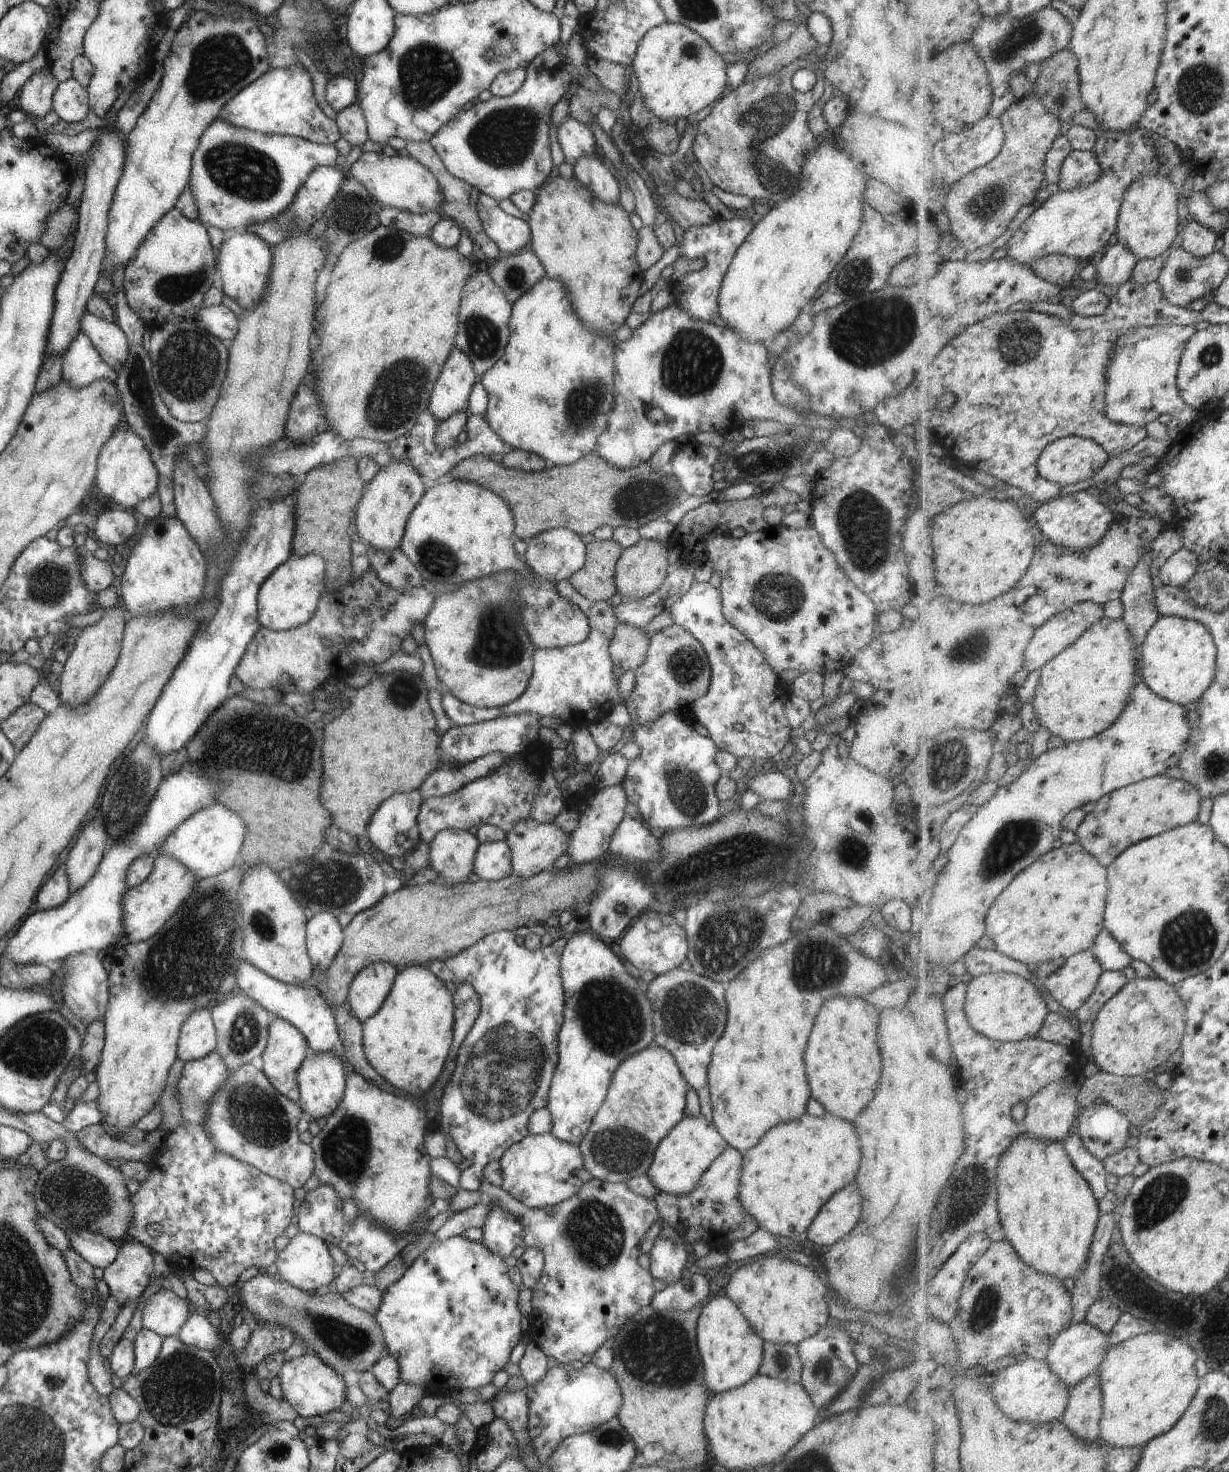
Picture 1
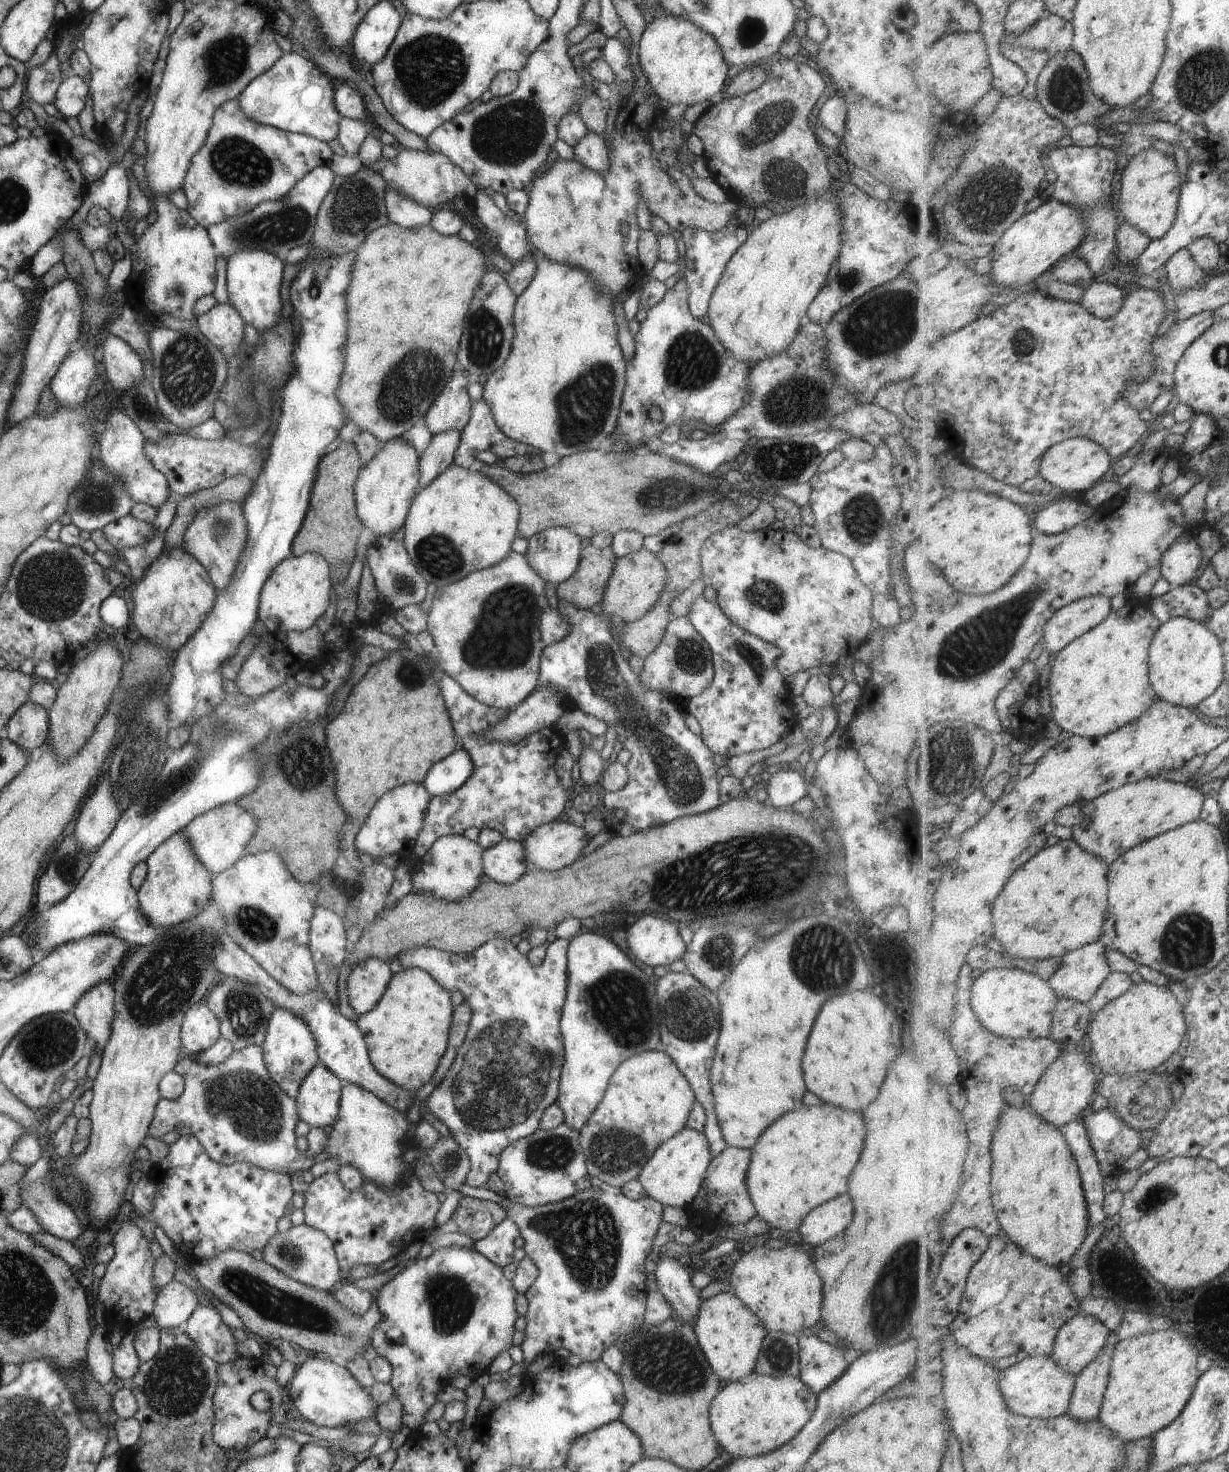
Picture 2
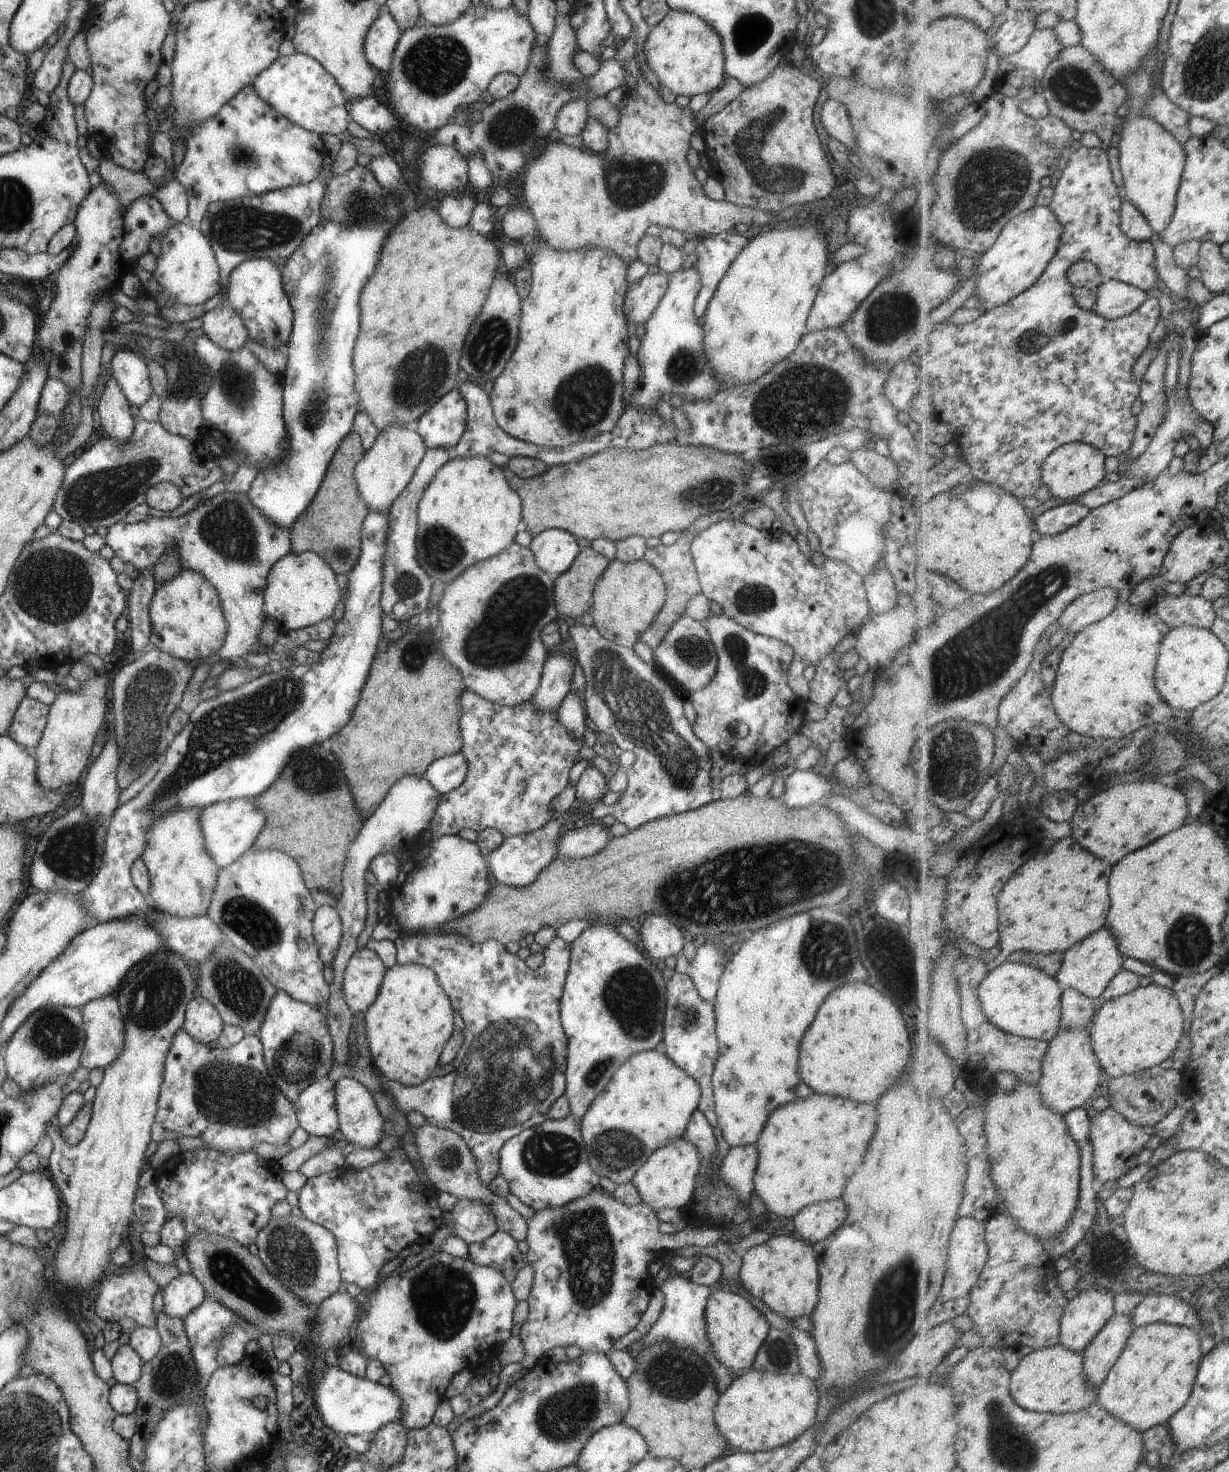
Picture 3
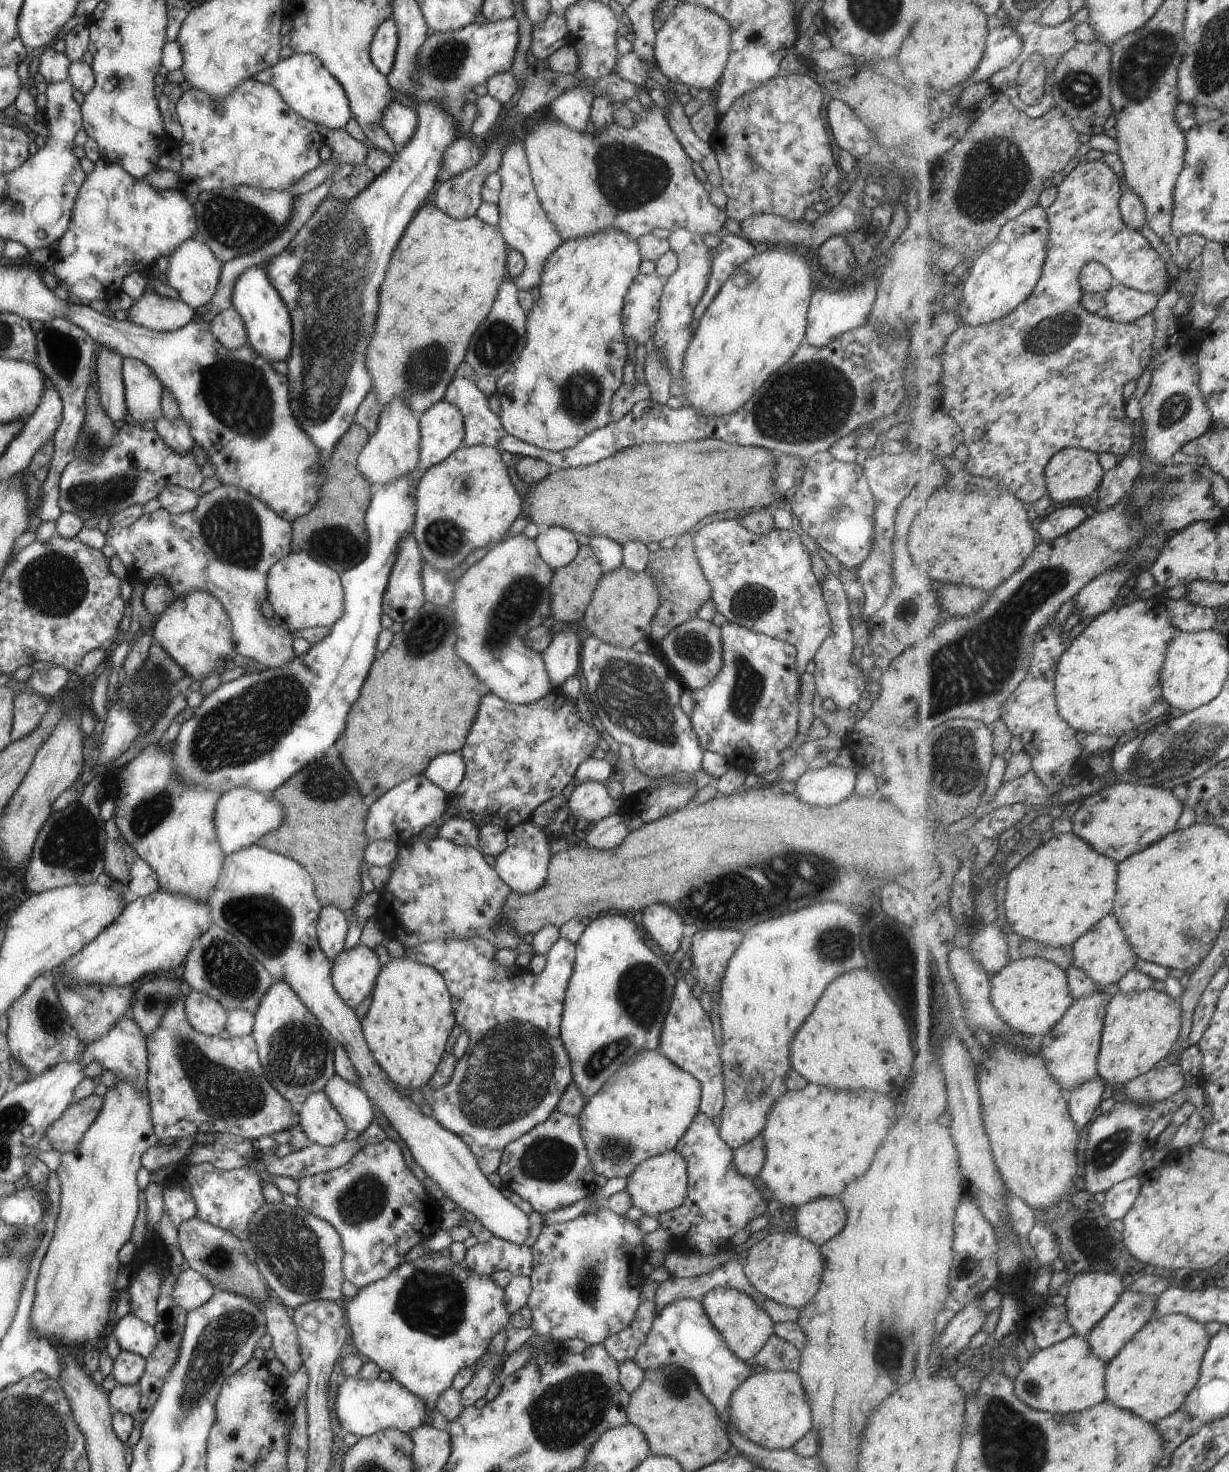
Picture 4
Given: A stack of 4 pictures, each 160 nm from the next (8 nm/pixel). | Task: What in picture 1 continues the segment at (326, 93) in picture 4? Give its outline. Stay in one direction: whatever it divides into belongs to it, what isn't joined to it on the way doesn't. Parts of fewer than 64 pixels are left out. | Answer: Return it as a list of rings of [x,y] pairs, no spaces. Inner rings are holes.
[[[301,64],[287,69],[268,69],[233,95],[220,108],[217,117],[250,131],[301,137],[315,144],[332,144],[340,137],[340,132],[334,119],[321,111],[311,89],[311,76]]]

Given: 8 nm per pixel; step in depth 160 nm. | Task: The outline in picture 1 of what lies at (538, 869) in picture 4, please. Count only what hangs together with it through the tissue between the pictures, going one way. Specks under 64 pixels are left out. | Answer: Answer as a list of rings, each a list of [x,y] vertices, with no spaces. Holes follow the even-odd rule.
[[[504,841],[479,843],[475,851],[472,872],[484,881],[498,881],[510,874],[510,848]]]

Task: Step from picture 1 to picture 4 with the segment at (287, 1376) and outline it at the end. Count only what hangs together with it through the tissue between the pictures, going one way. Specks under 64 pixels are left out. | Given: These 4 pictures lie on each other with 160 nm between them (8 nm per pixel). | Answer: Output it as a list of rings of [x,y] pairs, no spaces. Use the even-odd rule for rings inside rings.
[[[347,1377],[337,1388],[334,1408],[345,1432],[359,1437],[366,1437],[381,1429],[397,1429],[409,1434],[423,1423],[430,1424],[431,1421],[425,1403],[393,1379],[366,1381]]]

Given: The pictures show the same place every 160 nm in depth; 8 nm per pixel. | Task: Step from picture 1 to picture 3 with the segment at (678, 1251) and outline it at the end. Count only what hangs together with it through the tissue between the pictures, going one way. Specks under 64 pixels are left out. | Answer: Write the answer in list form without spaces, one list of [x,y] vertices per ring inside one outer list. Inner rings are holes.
[[[670,1273],[662,1286],[659,1287],[659,1290],[663,1293],[664,1305],[657,1320],[641,1338],[628,1344],[625,1350],[634,1357],[643,1348],[655,1343],[663,1343],[664,1341],[674,1344],[677,1348],[689,1349],[702,1357],[709,1365],[716,1391],[718,1394],[721,1394],[731,1384],[734,1374],[712,1355],[710,1342],[706,1335],[704,1310],[707,1297],[711,1294],[713,1288],[696,1285],[691,1280],[687,1282],[679,1274]]]

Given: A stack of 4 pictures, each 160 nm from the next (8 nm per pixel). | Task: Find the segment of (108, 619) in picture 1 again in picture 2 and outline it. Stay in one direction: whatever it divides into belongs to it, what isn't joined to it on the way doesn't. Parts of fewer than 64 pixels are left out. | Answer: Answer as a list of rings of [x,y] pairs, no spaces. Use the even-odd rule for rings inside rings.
[[[102,636],[86,658],[71,664],[66,680],[56,690],[56,697],[48,710],[48,737],[46,742],[57,757],[70,759],[85,744],[97,721],[110,703],[112,692],[121,677],[121,658],[112,637]]]

